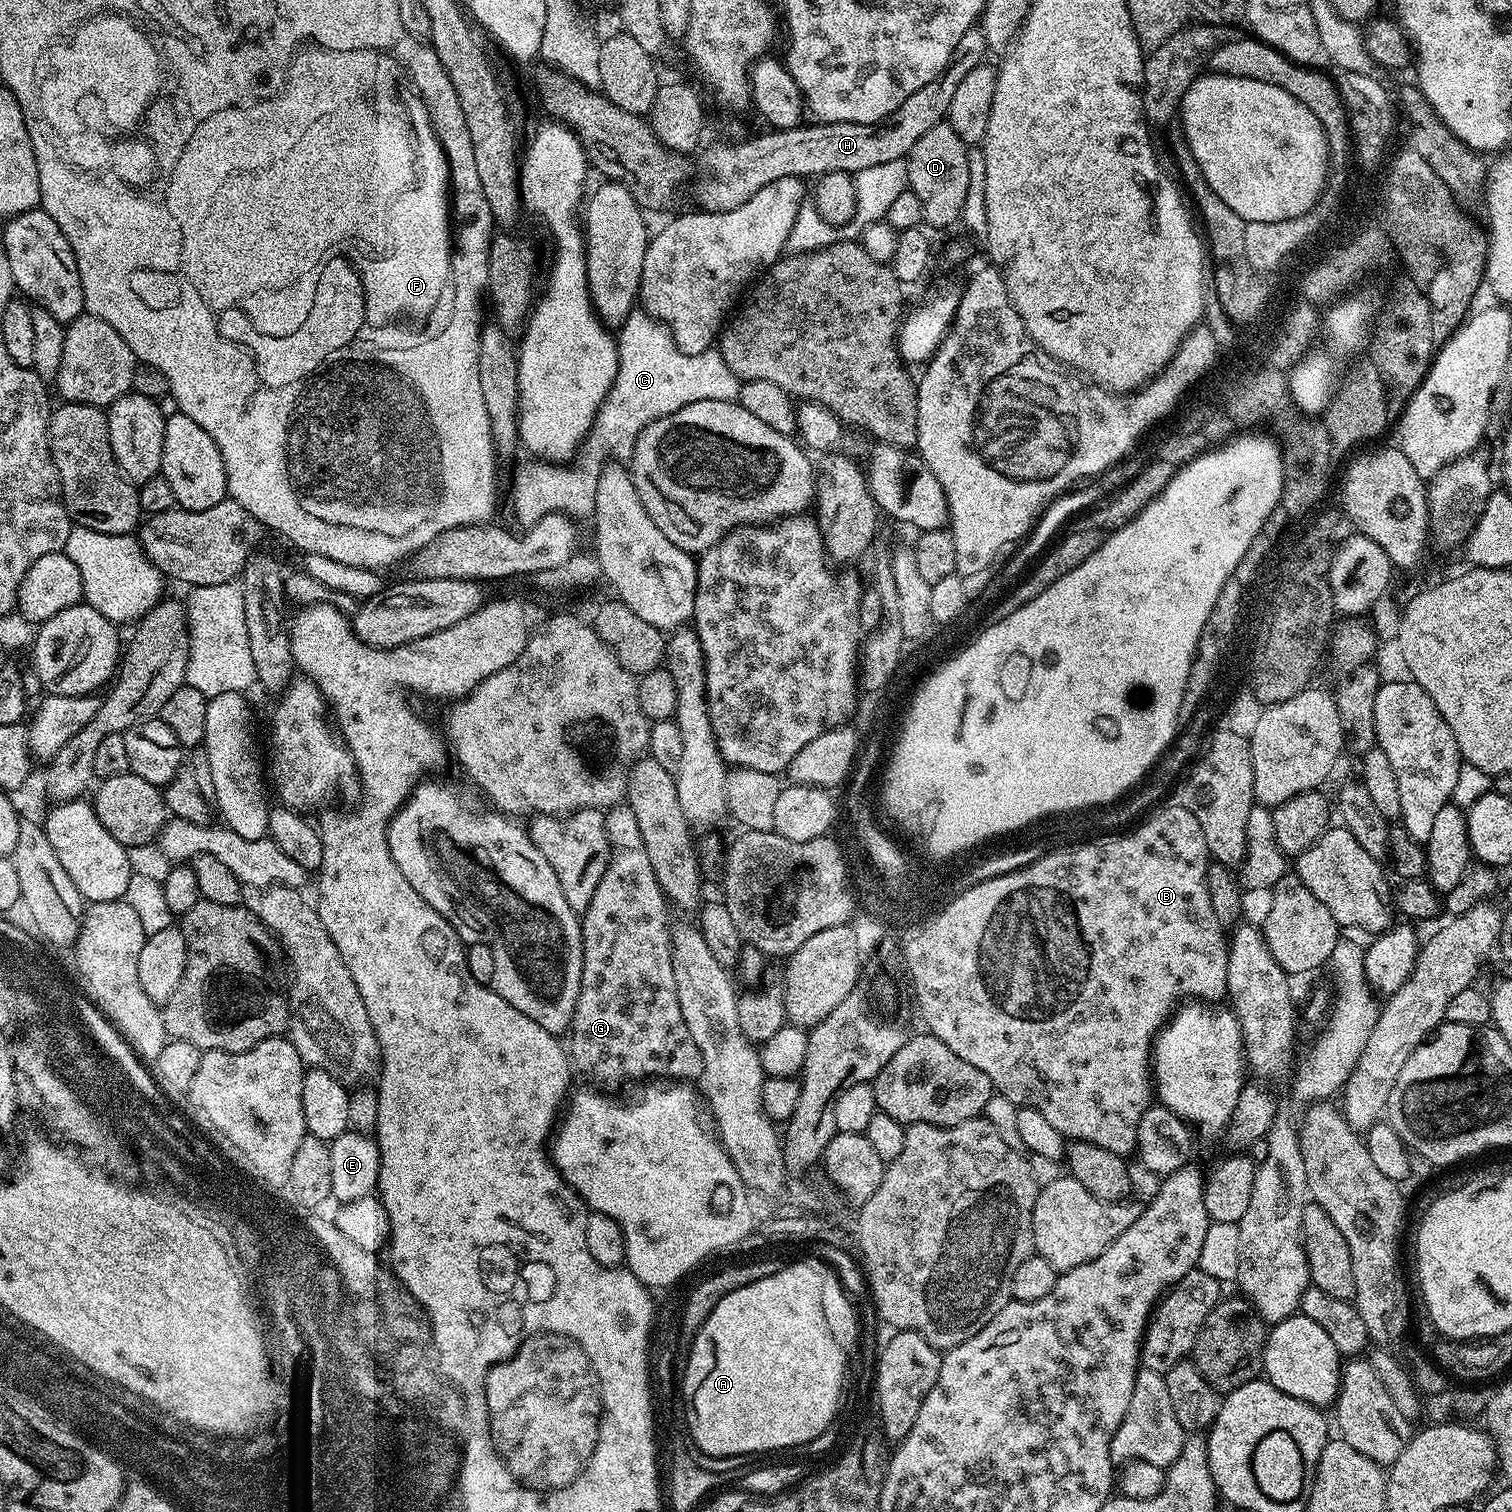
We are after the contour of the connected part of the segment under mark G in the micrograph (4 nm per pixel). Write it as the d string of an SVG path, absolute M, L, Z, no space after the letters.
M621 802L607 809L604 812L604 825L606 826L606 838L608 839L608 865L606 872L602 874L602 882L598 882L598 890L594 890L594 898L590 898L590 906L586 906L586 910L580 916L580 933L582 934L582 942L584 943L584 961L582 962L582 982L580 983L580 993L578 994L578 1002L574 1010L574 1018L572 1019L572 1027L570 1029L570 1037L572 1041L567 1041L566 1048L570 1053L570 1059L574 1065L575 1071L580 1072L584 1076L593 1076L596 1080L601 1080L604 1084L628 1084L631 1080L640 1080L639 1082L648 1082L653 1078L662 1080L672 1080L675 1082L696 1082L699 1081L702 1074L702 1054L698 1054L698 1046L694 1046L694 1038L690 1038L690 1030L686 1030L686 1022L682 1022L682 1006L678 1006L678 990L674 982L674 966L672 965L672 928L668 924L668 912L670 913L667 901L664 899L664 892L658 886L658 878L654 878L654 870L650 866L650 858L646 855L646 845L642 843L642 834L638 831L638 822L634 819L634 810L628 808L627 803Z

